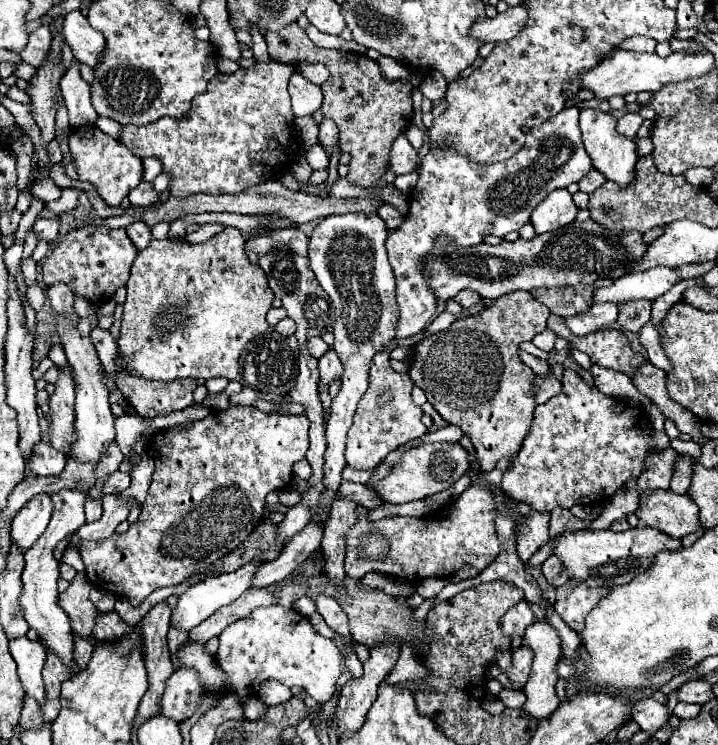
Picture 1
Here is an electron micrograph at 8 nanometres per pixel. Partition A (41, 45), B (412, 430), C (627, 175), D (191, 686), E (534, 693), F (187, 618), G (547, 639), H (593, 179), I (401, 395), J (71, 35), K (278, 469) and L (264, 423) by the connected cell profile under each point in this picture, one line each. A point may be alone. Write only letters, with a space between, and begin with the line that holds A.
A
B I
C
D
E G
F
H
J
K L

